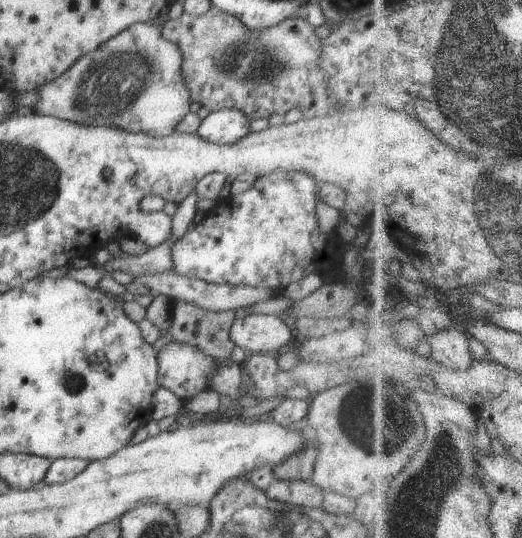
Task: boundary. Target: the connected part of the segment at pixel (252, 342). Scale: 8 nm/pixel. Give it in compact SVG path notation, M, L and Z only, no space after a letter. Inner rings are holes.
M249 315L234 321L230 337L248 355L277 355L293 343L293 332L288 320L282 319L280 315Z

